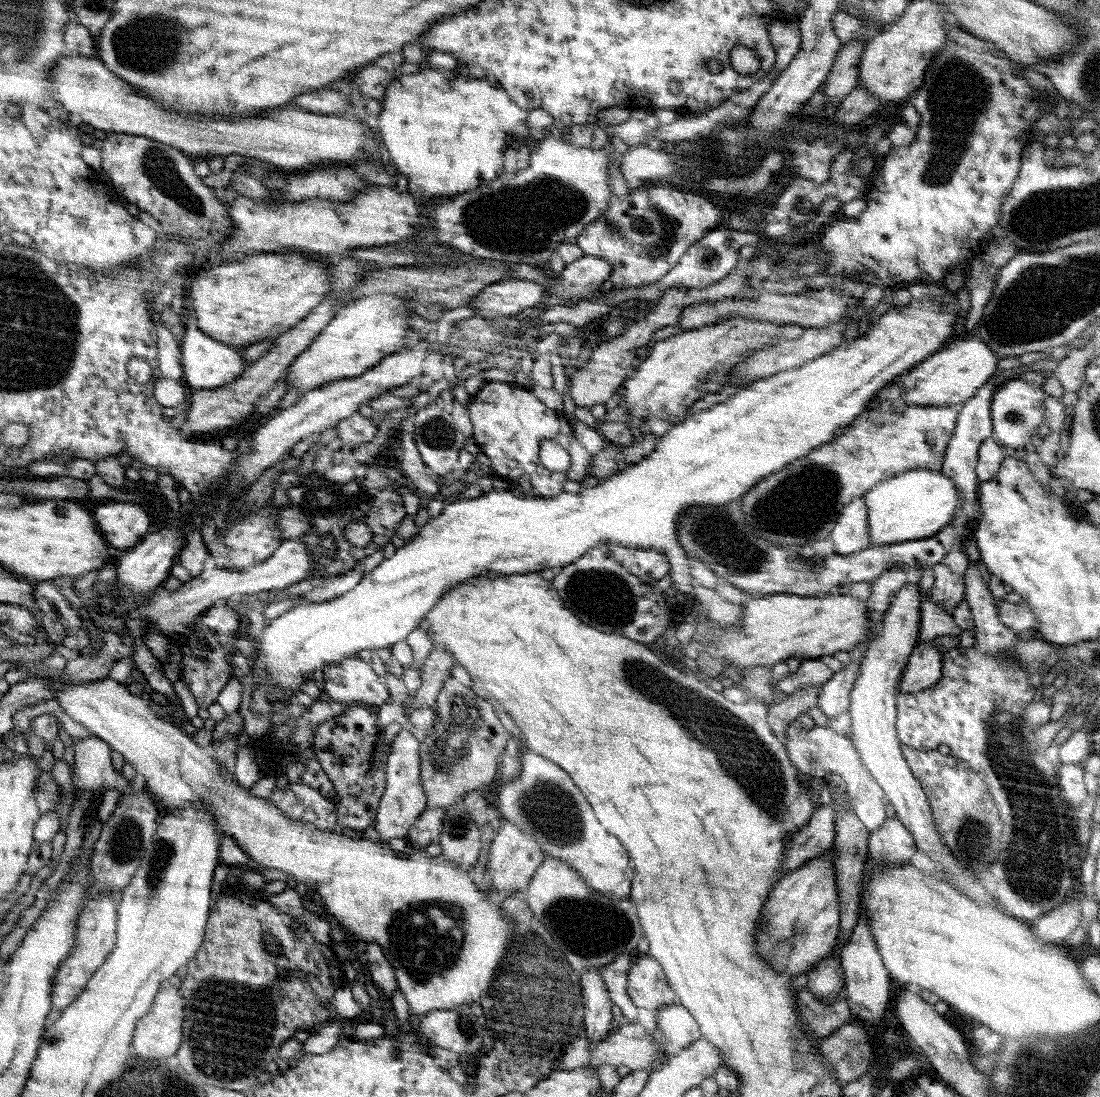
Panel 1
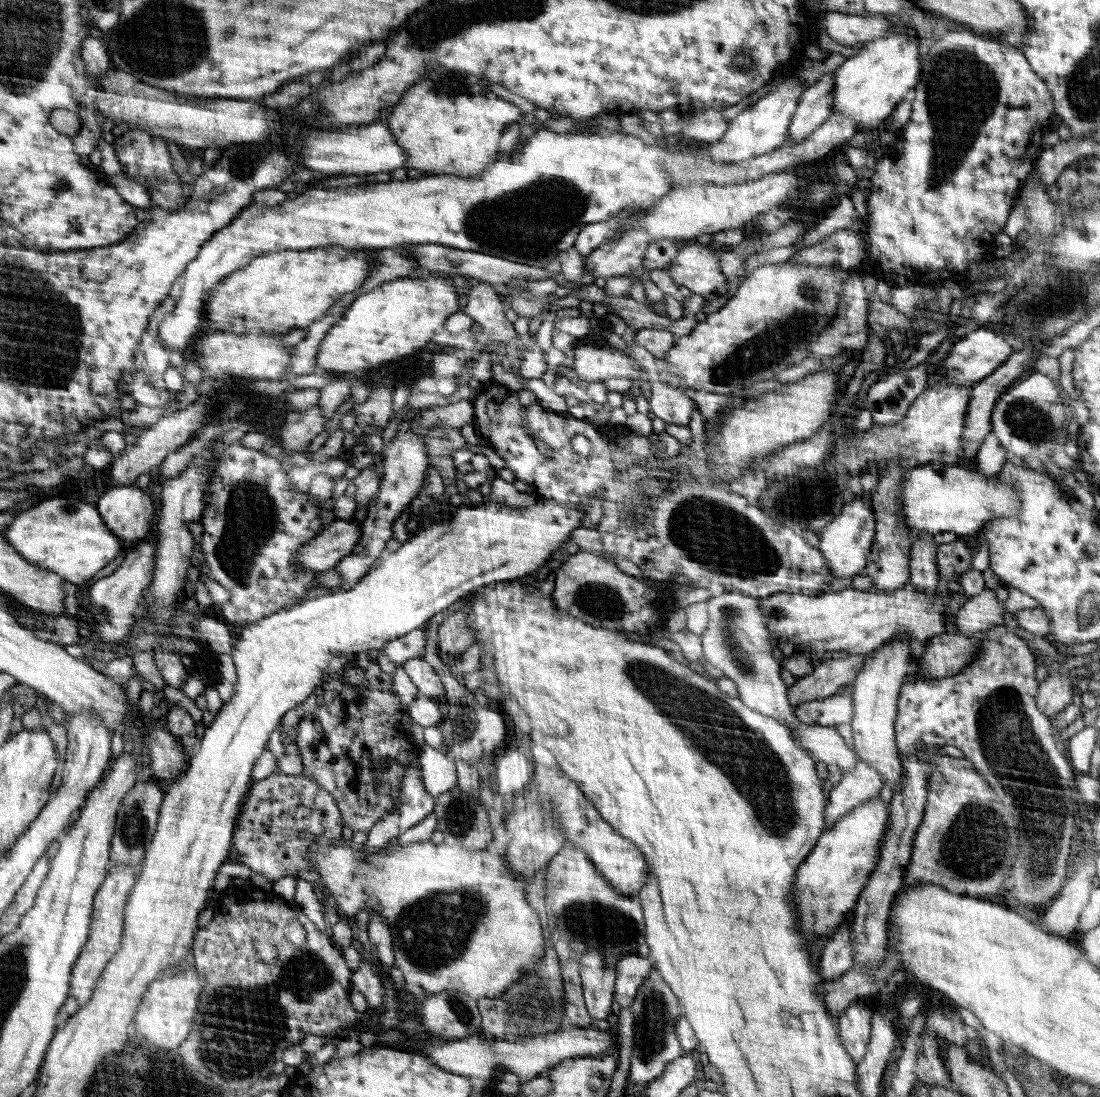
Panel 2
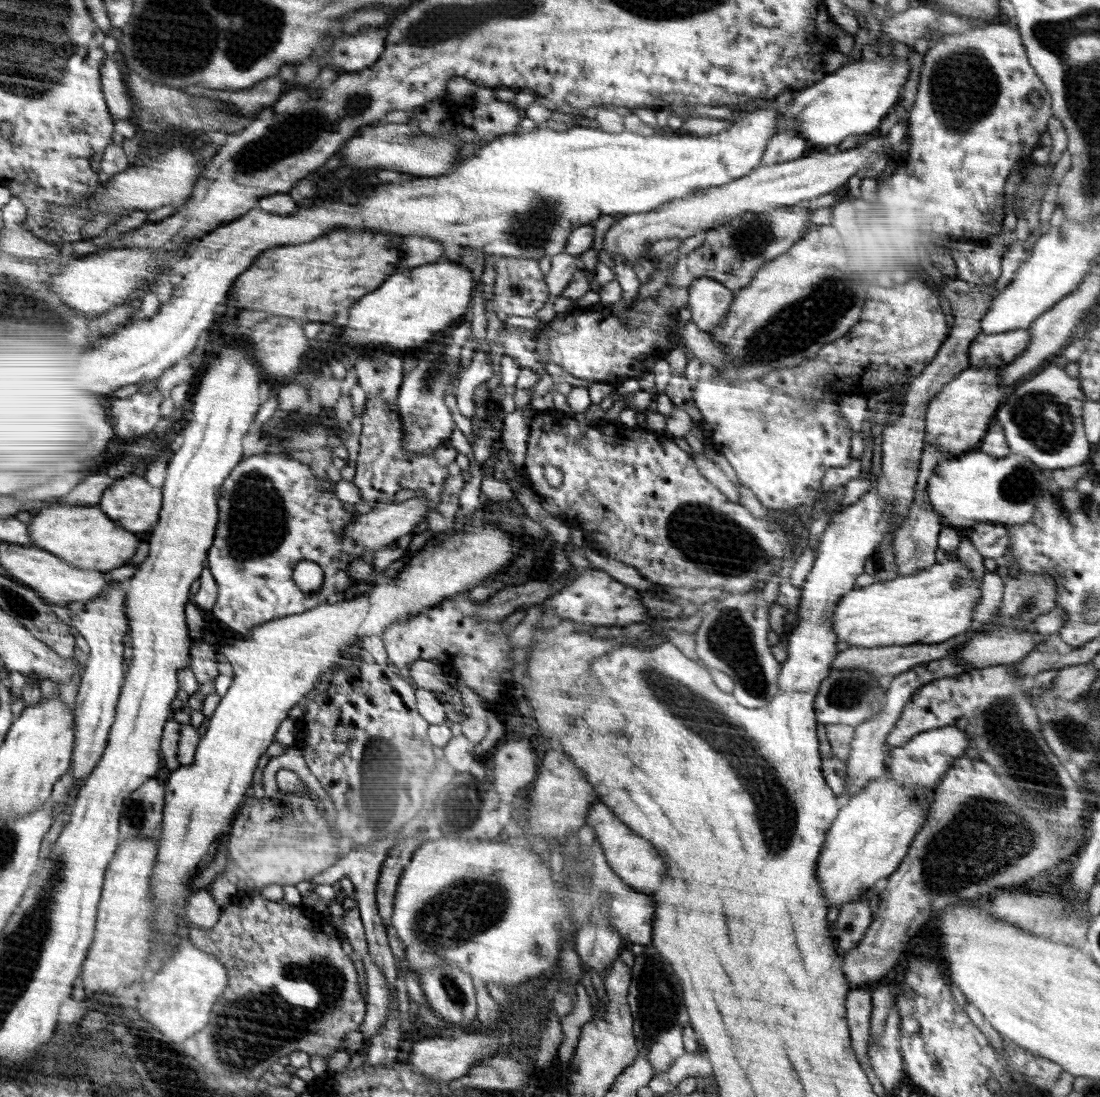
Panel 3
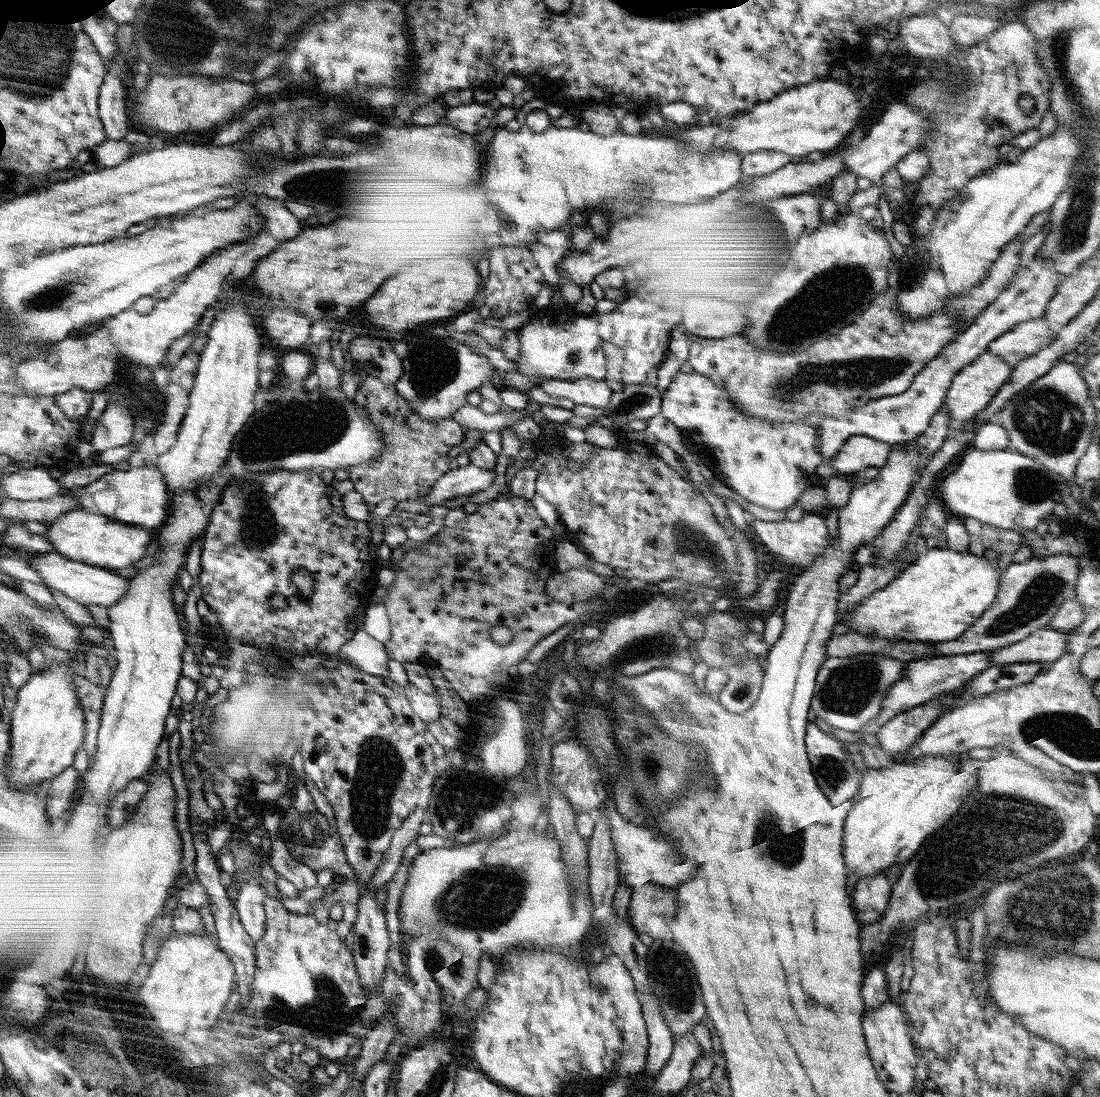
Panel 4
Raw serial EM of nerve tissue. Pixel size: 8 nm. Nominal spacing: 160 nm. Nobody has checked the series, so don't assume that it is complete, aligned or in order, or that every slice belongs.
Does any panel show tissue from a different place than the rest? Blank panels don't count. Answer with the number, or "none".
none

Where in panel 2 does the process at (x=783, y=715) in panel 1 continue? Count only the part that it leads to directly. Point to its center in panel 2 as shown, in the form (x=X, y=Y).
(x=824, y=683)

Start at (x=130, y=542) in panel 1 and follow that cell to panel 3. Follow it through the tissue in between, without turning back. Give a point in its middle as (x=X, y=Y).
(x=135, y=506)

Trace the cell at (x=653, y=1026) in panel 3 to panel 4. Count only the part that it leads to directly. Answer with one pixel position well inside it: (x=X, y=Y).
(x=672, y=975)

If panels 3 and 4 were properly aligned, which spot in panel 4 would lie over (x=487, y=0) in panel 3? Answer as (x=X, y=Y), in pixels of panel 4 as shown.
(x=478, y=3)

